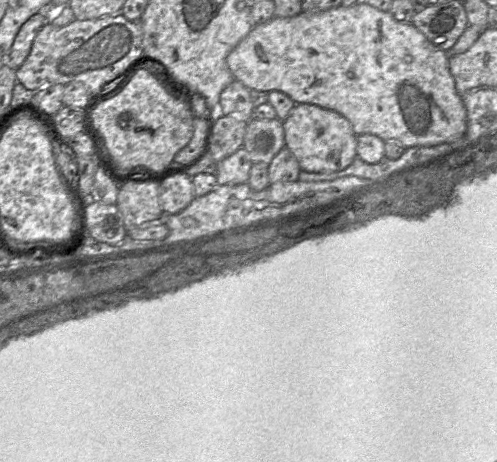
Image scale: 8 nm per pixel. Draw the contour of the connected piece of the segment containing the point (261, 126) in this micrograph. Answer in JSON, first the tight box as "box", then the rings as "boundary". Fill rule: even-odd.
{"box":[243,117,285,165],"boundary":[[[252,117],[247,122],[243,148],[253,163],[269,165],[283,147],[285,138],[282,120]]]}

